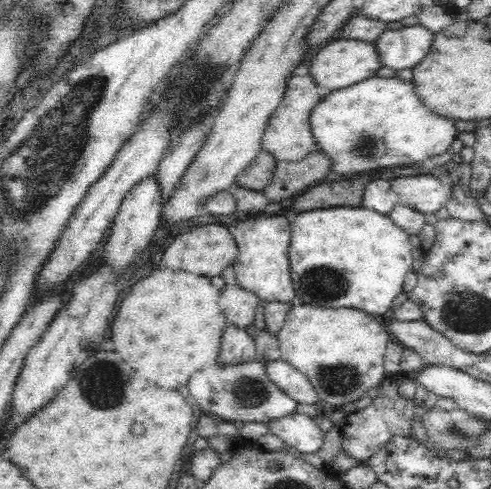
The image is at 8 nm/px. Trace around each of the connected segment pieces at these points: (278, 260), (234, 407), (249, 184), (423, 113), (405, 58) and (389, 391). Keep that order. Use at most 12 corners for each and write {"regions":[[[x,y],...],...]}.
{"regions":[[[263,214],[228,228],[235,282],[266,303],[295,296],[290,220]],[[267,359],[208,366],[188,390],[202,412],[268,422],[298,402],[265,373]],[[261,151],[237,175],[238,187],[263,191],[277,160]],[[377,74],[310,112],[331,179],[450,152],[455,120]],[[423,26],[386,29],[375,41],[381,66],[416,66],[435,33]],[[384,382],[372,404],[348,413],[342,450],[366,461],[410,436],[416,406]]]}

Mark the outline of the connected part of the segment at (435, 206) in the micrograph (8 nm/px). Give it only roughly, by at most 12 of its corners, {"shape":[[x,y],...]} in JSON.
{"shape":[[432,174],[388,177],[400,204],[440,210],[449,182]]}

